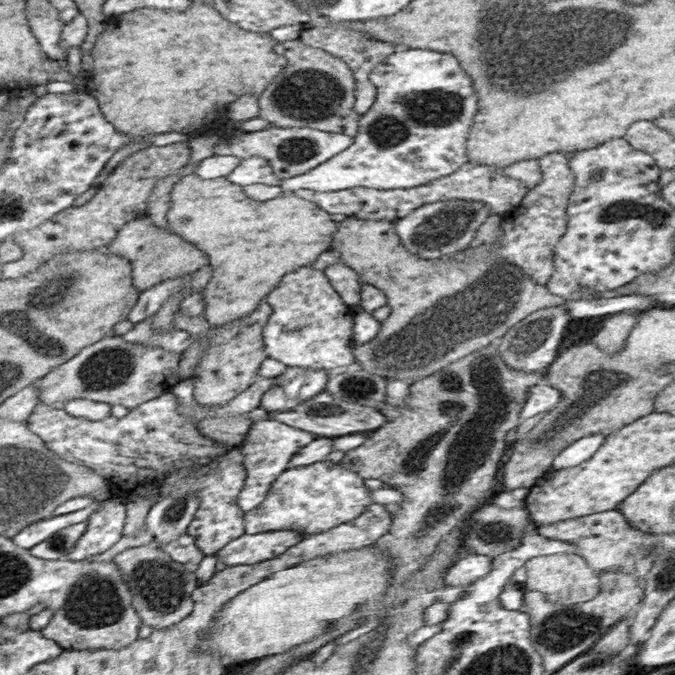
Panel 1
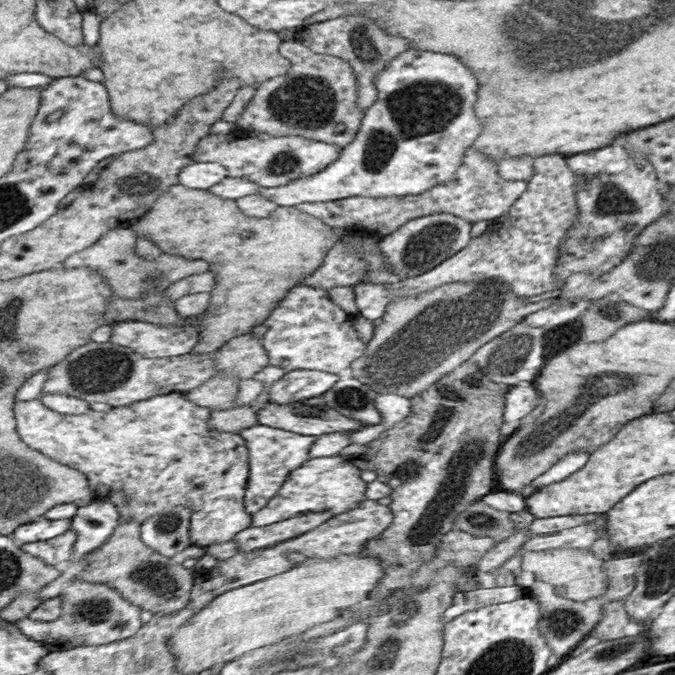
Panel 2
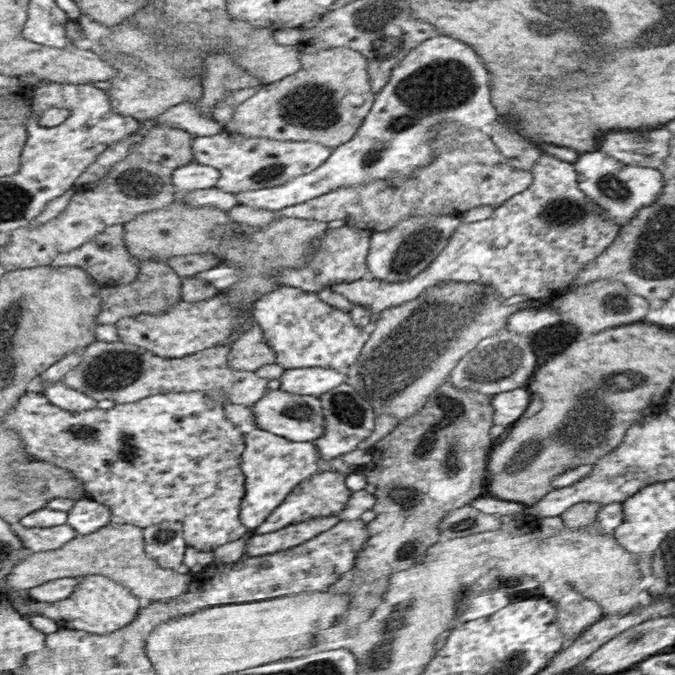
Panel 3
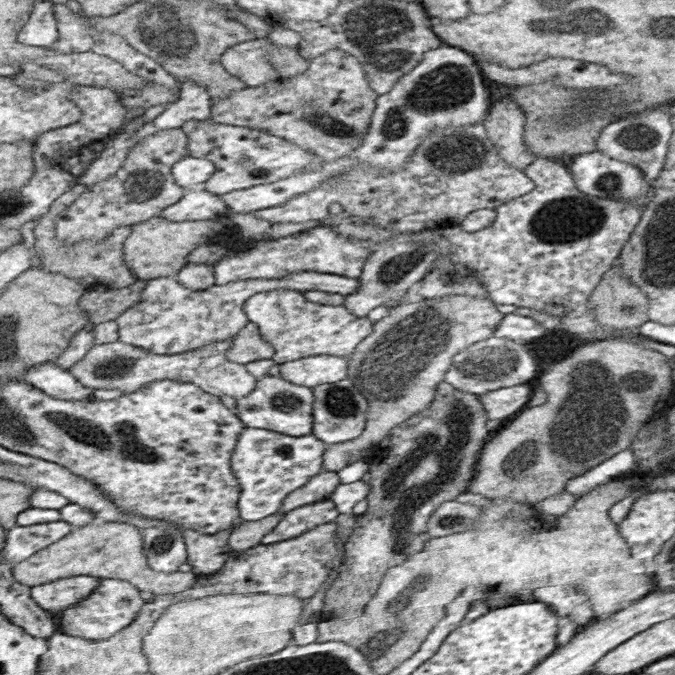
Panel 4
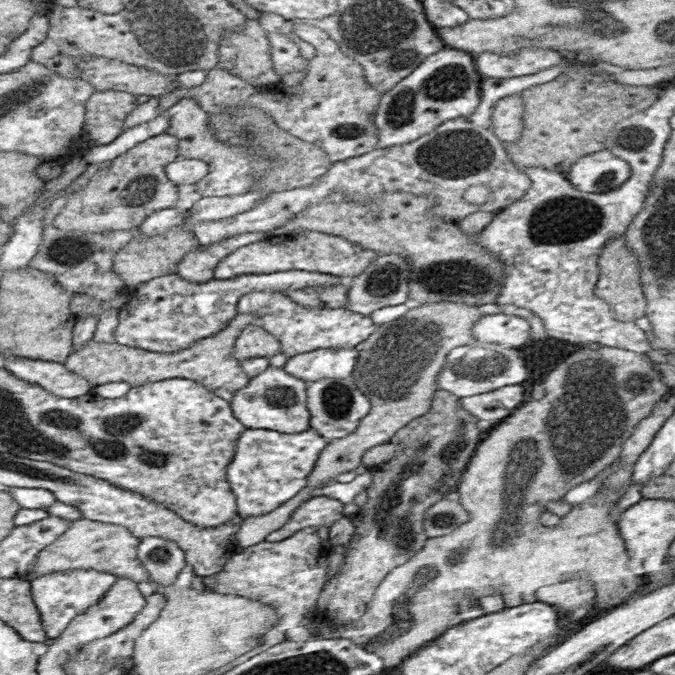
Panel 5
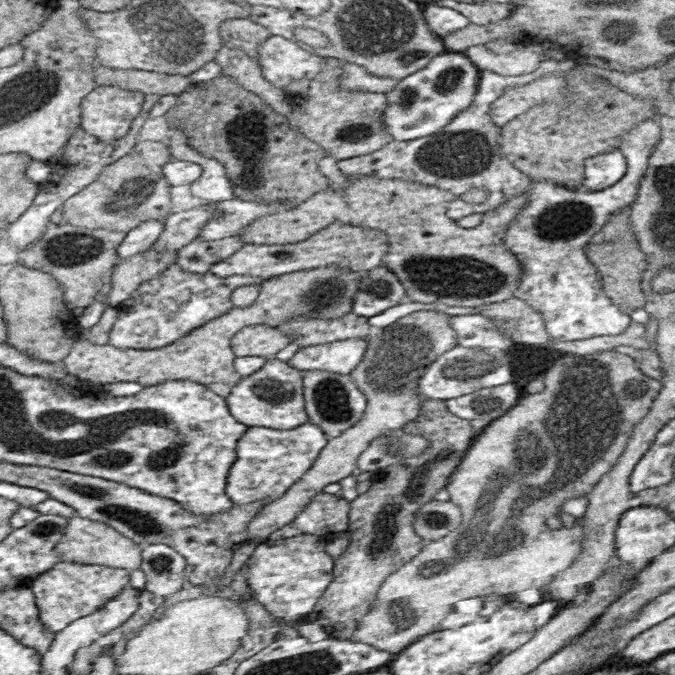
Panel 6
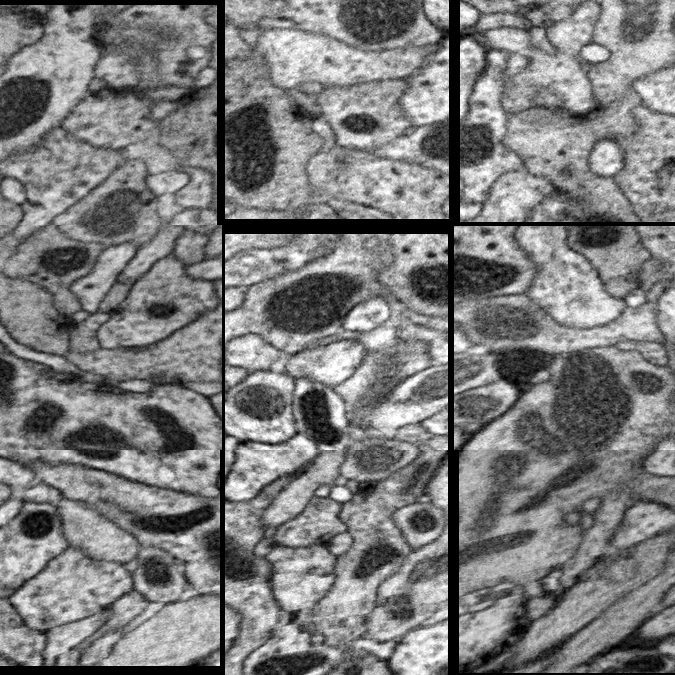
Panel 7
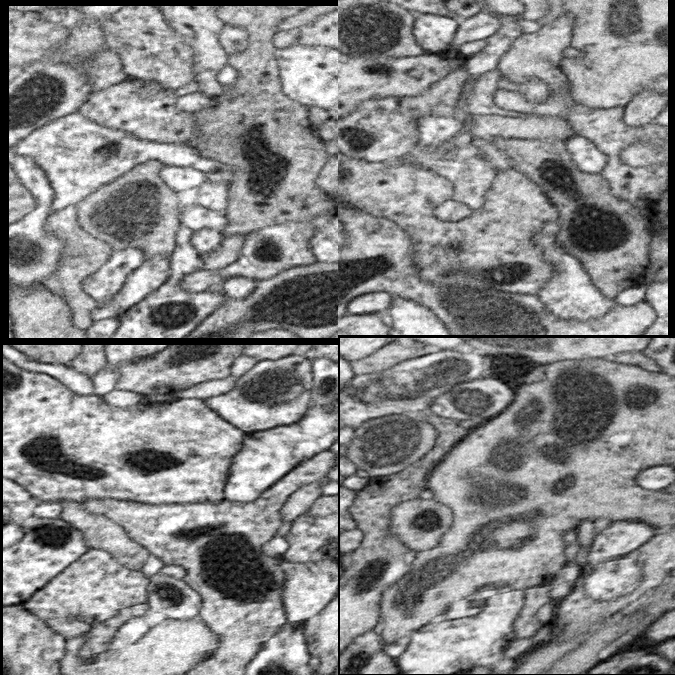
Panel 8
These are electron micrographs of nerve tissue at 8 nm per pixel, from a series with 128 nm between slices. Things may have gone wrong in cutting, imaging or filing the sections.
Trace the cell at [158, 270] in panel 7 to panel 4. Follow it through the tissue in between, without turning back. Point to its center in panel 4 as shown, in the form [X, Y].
[170, 320]

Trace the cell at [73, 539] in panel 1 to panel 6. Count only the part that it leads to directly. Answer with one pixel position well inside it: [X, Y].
[29, 552]

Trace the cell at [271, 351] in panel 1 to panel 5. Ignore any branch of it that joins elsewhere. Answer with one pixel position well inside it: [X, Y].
[301, 330]

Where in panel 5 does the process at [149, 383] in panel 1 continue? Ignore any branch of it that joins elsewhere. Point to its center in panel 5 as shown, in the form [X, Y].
[209, 361]

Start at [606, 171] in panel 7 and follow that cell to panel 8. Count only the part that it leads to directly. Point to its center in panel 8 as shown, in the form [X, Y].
[585, 155]

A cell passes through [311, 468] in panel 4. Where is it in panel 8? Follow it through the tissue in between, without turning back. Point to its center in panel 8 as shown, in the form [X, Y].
[266, 457]

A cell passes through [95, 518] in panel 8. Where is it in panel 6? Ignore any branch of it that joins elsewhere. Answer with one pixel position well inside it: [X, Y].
[89, 542]

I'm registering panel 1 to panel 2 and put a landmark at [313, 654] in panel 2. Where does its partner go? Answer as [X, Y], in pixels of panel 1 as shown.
[303, 667]

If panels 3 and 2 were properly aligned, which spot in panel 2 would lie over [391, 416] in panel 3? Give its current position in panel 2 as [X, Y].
[396, 409]

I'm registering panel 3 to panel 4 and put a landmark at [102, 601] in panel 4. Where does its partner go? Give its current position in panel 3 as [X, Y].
[99, 599]

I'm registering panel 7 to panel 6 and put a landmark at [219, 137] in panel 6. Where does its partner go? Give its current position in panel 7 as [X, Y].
[210, 144]

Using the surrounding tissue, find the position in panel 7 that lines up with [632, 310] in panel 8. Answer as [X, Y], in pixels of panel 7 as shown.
[638, 305]

